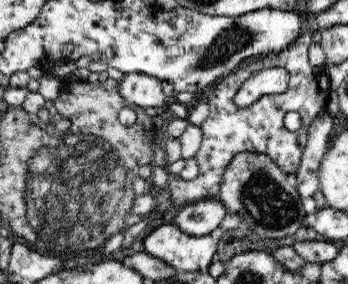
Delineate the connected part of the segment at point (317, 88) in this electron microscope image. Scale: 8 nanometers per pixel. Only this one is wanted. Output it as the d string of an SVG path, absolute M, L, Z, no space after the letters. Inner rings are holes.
M303 30L299 38L289 45L289 48L260 62L233 70L231 74L219 80L213 86L213 90L203 93L208 100L210 113L200 124L202 142L194 156L198 162L199 173L192 180L177 177L169 182L171 207L179 211L189 202L217 198L225 166L239 152L268 154L285 174L295 175L308 141L308 128L317 116L317 112L326 106L328 96L332 92L328 86L328 78L323 72L324 66L314 66L309 62L307 50L311 46L311 40L313 40L313 31ZM273 67L287 69L291 80L288 89L281 94L259 96L259 100L255 100L247 108L235 107L233 96L240 86L245 84L251 76L255 76L256 72ZM287 112L299 112L302 118L299 130L291 132L283 125L283 118Z

